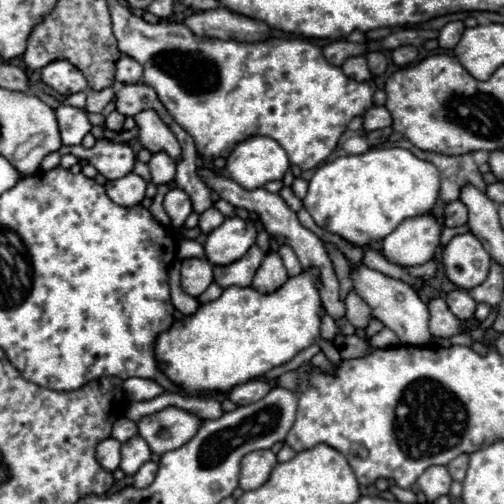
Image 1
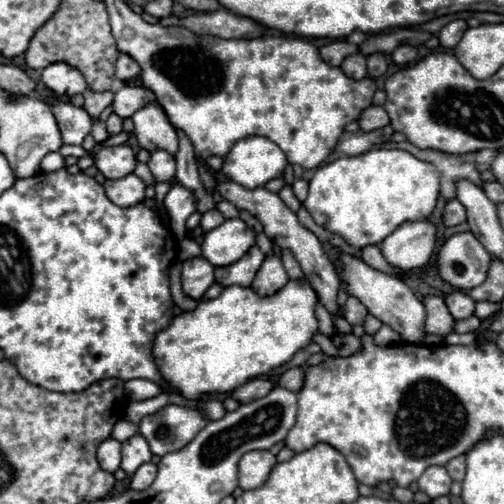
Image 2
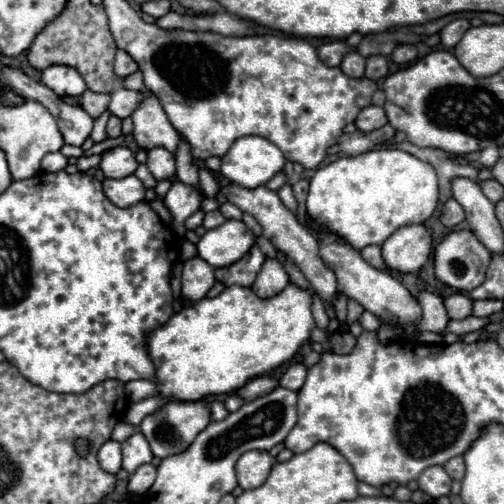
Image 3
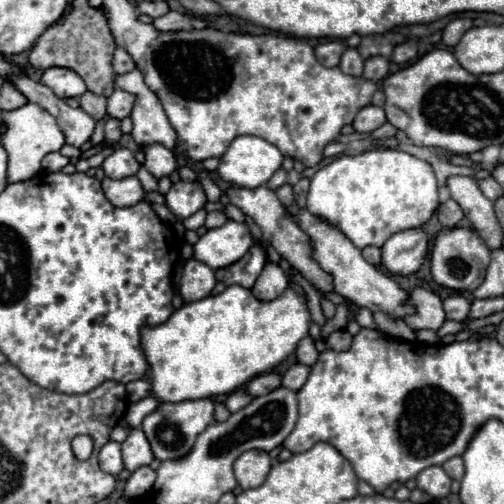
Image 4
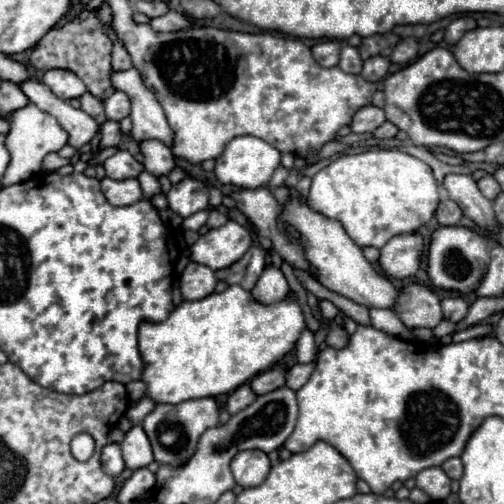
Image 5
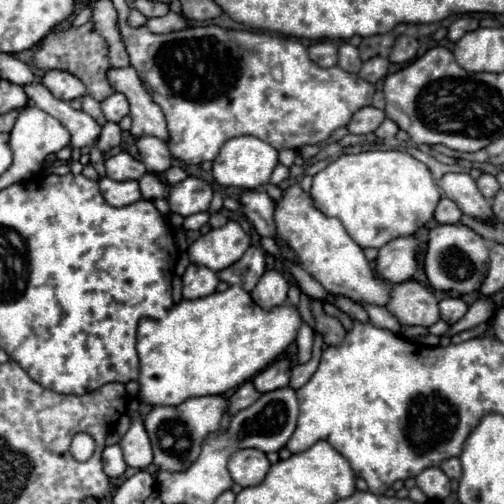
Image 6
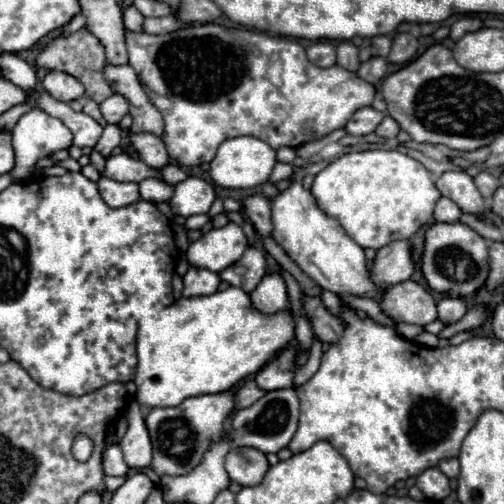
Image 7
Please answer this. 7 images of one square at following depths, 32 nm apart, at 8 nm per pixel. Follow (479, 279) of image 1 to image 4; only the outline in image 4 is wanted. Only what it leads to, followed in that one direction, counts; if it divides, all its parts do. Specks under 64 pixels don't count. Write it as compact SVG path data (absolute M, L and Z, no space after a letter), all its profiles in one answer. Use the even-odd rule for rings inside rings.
M446 228L436 234L434 246L430 250L430 274L436 284L444 288L452 288L458 292L474 290L480 282L482 268L490 264L490 248L478 236L476 230L470 228Z

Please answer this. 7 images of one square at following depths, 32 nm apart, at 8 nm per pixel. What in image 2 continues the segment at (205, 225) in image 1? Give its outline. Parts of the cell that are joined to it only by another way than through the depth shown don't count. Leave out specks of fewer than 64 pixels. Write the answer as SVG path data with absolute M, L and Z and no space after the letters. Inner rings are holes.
M212 210L212 212L206 212L204 216L202 216L202 228L204 228L204 232L208 232L208 230L212 230L212 228L216 228L216 226L220 226L224 222L224 216L218 212L218 210Z

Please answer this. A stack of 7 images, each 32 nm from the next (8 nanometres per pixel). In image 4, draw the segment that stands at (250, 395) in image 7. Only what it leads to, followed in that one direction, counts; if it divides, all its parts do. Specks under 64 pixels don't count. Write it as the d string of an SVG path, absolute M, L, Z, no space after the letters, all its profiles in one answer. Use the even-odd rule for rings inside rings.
M240 388L236 392L232 392L228 398L226 398L226 408L234 414L238 410L242 410L244 406L248 406L252 402L252 396L246 392L246 388Z

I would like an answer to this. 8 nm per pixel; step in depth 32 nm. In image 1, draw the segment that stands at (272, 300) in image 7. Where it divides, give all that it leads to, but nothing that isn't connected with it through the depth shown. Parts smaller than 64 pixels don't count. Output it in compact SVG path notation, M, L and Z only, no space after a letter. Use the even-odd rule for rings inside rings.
M268 252L254 276L252 288L256 288L260 294L272 294L280 286L284 286L286 280L288 280L288 274L282 264L282 258L276 252Z

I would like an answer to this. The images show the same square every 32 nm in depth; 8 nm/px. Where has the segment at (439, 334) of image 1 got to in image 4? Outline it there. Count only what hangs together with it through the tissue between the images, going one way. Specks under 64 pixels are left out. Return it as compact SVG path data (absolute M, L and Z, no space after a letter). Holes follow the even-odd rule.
M412 288L408 292L408 304L414 308L414 312L404 316L404 322L412 328L412 330L420 330L420 328L430 328L430 330L438 330L444 322L444 310L442 310L442 302L440 298L426 288Z

